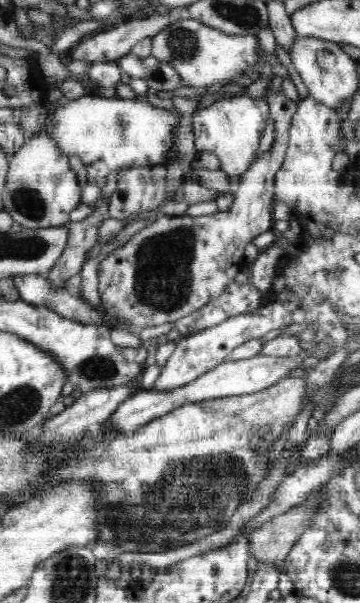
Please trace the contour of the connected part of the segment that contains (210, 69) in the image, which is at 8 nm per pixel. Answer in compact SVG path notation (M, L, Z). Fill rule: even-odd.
M192 18L179 19L152 37L152 55L158 61L170 64L187 87L210 87L238 77L241 84L246 82L246 70L256 70L254 65L266 54L257 36L236 36L211 28ZM260 53L260 54L257 54Z

